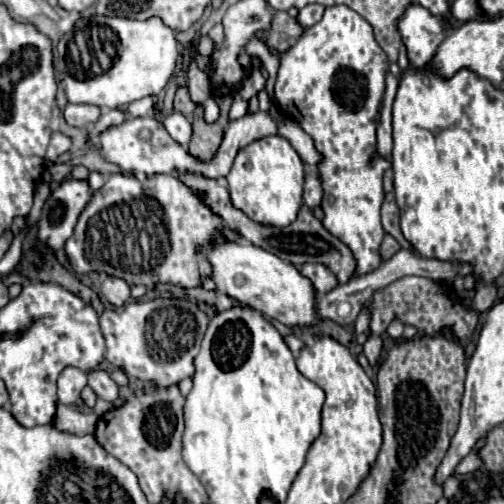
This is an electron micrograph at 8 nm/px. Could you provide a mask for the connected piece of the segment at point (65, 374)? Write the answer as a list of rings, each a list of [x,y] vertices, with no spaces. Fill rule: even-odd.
[[[66,367],[58,377],[58,401],[74,405],[80,399],[80,391],[86,385],[86,373],[76,367]]]

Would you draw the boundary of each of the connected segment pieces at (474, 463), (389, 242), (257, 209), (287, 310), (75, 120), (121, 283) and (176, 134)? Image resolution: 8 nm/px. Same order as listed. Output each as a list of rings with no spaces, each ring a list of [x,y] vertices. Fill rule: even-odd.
[[[480,439],[478,441],[478,445],[456,465],[456,469],[454,469],[454,475],[468,475],[468,473],[476,473],[480,467],[482,467],[482,463],[480,463],[480,459],[478,459],[478,455],[476,455],[476,451],[480,449],[484,445],[484,439]]]
[[[386,235],[386,237],[384,237],[384,243],[382,243],[382,247],[380,247],[380,255],[382,255],[382,259],[388,259],[388,257],[392,257],[398,249],[400,249],[398,241],[396,241],[394,237]]]
[[[272,135],[242,147],[230,173],[226,175],[226,181],[232,205],[252,217],[252,221],[274,227],[284,227],[296,221],[298,209],[302,205],[304,163],[284,137]]]
[[[232,241],[214,243],[212,251],[206,251],[206,257],[212,265],[212,279],[220,293],[288,327],[312,325],[318,321],[314,309],[314,297],[316,297],[314,287],[304,275],[300,275],[300,271],[292,263],[280,261],[276,255],[252,243],[232,243]]]
[[[68,103],[64,109],[64,119],[72,127],[84,127],[86,123],[96,123],[100,115],[102,115],[102,111],[96,105],[72,105],[72,103]]]
[[[106,275],[104,281],[102,281],[100,291],[114,307],[122,307],[130,299],[130,285],[120,277]]]
[[[172,113],[164,119],[164,127],[166,131],[170,133],[170,137],[182,145],[182,147],[188,147],[188,141],[190,141],[190,135],[192,135],[192,125],[188,123],[188,119],[182,115],[182,113]]]

